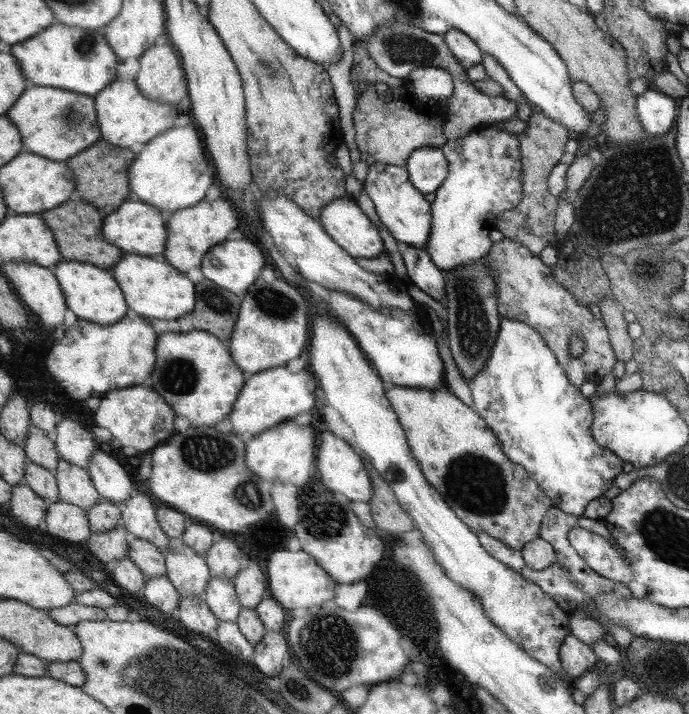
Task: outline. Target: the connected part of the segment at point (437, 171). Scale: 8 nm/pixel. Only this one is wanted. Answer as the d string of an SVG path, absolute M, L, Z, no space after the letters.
M438 147L416 150L406 167L411 182L424 194L440 189L450 172L447 158Z

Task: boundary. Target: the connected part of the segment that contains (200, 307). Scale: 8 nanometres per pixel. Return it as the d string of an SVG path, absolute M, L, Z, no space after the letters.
M207 278L195 284L195 287L195 309L177 318L180 324L179 332L206 331L220 339L229 339L235 328L240 298L219 286L216 288Z

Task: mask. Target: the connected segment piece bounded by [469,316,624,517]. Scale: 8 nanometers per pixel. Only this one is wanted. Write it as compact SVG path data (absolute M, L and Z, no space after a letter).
M501 316L495 345L488 363L470 380L474 406L499 437L512 462L525 467L547 493L554 506L568 514L584 516L591 501L602 497L622 473L623 459L595 441L591 425L594 407L574 388L556 354L543 335L528 323Z

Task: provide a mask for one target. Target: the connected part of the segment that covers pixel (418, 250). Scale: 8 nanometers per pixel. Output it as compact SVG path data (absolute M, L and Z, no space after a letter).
M397 242L397 247L406 266L410 283L418 286L436 302L445 304L447 291L444 275L446 272L435 265L431 255L423 247L415 247L405 242Z

